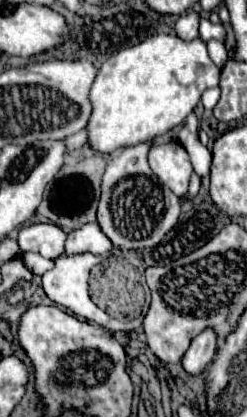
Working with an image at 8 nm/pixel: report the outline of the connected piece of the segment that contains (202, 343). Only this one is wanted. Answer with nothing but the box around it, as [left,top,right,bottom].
[181,329,217,375]

